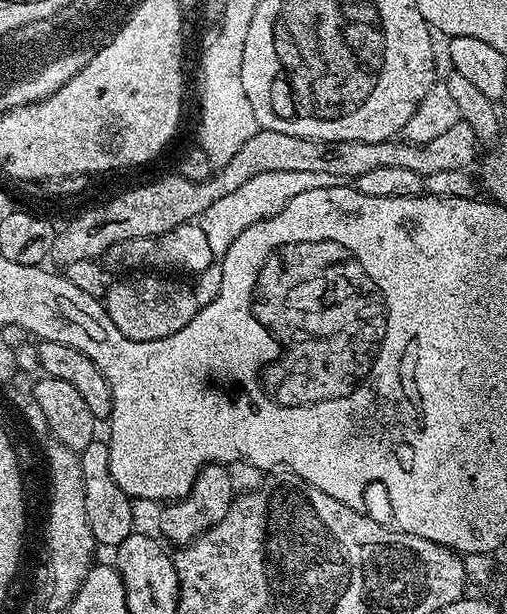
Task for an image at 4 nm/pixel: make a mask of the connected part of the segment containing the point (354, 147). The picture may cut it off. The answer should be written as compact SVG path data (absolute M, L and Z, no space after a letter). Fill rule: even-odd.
M456 122L447 132L443 132L430 142L407 142L390 140L388 142L359 142L357 140L339 140L338 142L320 142L314 138L303 136L287 136L287 132L271 132L257 129L255 136L247 140L244 150L240 150L233 165L216 181L205 186L192 186L189 182L170 179L155 186L135 184L130 190L114 196L110 202L102 206L93 204L89 211L82 211L78 222L57 231L55 244L51 244L49 258L57 261L58 267L64 268L79 260L100 259L111 248L111 244L119 244L123 240L131 240L139 236L159 236L163 232L171 232L171 228L181 226L185 222L200 219L202 214L215 204L214 198L229 193L241 182L250 185L260 174L286 174L287 172L327 172L330 176L339 176L342 180L355 180L363 176L363 172L371 172L374 168L411 168L411 172L419 175L433 172L470 169L479 158L479 143L475 136L475 128L466 122Z

